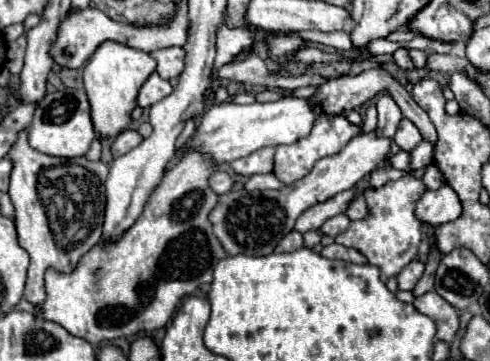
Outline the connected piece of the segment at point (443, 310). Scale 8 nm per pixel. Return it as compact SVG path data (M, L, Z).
M427 292L419 298L415 298L413 306L417 308L417 312L433 318L433 322L437 322L437 334L435 340L441 342L453 342L457 330L459 330L459 312L445 302L437 292Z

